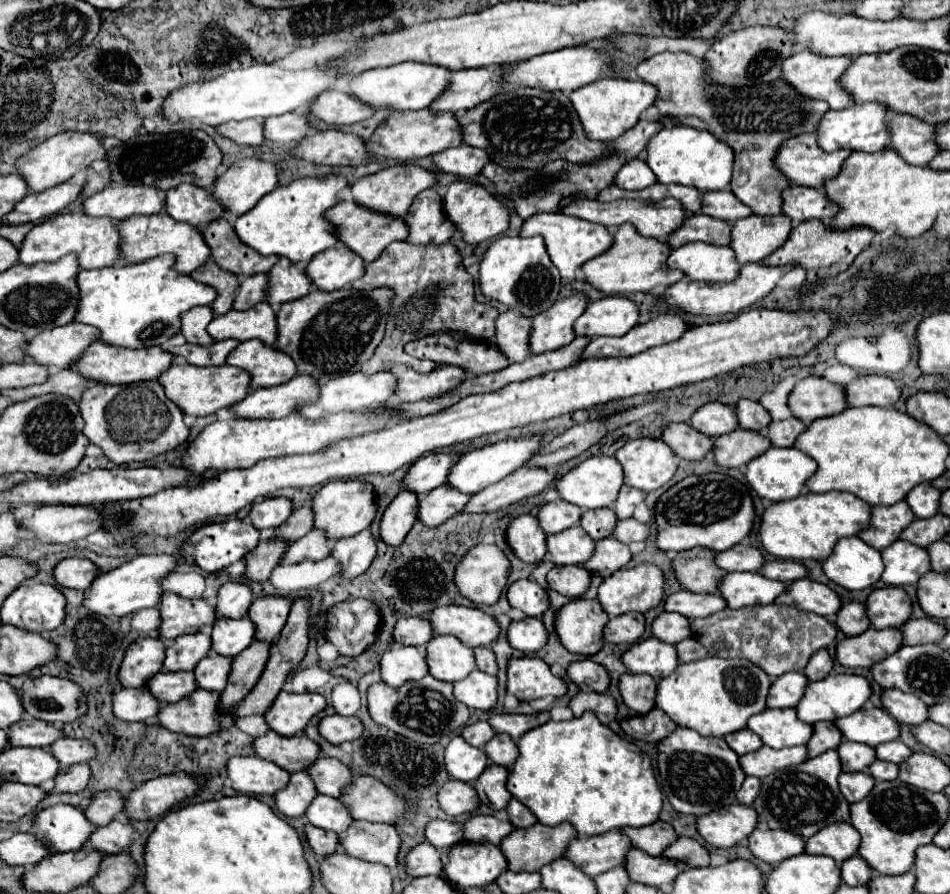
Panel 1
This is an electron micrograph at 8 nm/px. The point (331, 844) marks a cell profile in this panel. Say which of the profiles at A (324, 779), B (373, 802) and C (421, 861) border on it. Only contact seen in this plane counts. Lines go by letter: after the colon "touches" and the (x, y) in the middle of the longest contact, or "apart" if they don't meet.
A: apart
B: apart
C: apart

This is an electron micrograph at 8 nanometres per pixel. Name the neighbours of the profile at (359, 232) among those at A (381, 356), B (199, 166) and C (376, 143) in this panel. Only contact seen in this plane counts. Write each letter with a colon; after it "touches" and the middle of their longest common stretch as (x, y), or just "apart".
A: touches (385, 249)
B: apart
C: apart

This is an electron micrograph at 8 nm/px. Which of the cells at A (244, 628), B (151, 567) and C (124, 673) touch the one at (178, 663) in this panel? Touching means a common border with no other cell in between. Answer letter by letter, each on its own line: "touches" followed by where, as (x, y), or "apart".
A: touches (211, 644)
B: apart
C: touches (163, 659)

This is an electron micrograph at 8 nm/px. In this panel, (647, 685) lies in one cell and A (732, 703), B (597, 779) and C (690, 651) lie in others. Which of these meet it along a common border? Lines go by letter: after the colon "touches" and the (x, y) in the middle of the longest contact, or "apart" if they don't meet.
A: touches (655, 693)
B: apart
C: apart

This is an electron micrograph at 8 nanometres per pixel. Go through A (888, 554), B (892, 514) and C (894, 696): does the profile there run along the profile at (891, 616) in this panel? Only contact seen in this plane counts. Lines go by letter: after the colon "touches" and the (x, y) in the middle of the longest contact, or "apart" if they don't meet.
A: touches (895, 585)
B: apart
C: apart

